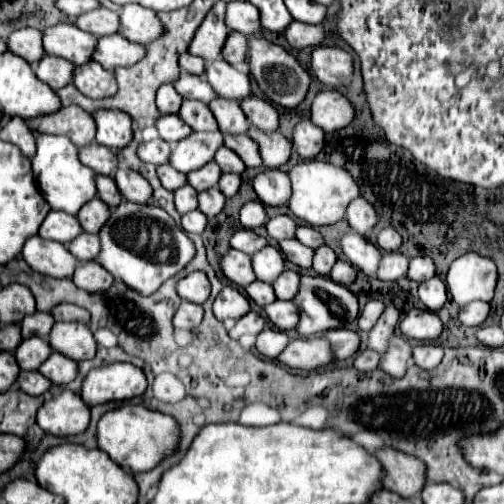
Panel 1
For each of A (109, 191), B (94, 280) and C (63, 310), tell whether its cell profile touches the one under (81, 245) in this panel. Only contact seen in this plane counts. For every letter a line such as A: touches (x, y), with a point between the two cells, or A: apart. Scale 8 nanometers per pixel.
A: apart
B: touches (87, 260)
C: apart

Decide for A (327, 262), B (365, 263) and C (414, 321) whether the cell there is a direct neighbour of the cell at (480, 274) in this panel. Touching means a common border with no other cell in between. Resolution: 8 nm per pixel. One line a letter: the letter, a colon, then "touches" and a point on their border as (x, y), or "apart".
A: apart
B: apart
C: apart

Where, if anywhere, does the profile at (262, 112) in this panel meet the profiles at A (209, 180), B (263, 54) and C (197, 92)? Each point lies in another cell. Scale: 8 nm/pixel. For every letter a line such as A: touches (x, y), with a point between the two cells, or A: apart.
A: apart
B: touches (271, 102)
C: apart

